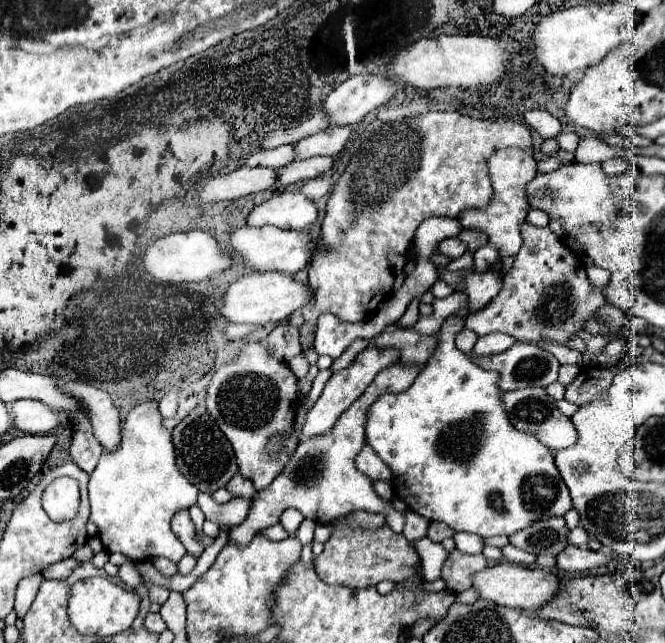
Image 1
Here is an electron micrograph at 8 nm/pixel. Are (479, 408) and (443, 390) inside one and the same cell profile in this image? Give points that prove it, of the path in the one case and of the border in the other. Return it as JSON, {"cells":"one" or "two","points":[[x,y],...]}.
{"cells":"one","points":[[443,403]]}

